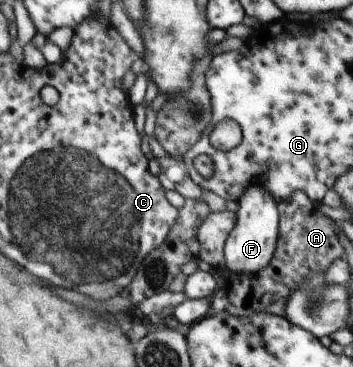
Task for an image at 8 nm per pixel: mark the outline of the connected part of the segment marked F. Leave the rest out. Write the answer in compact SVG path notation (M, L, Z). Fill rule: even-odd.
M252 184L240 199L231 204L237 216L235 227L224 245L223 268L235 276L255 276L269 265L276 252L279 235L279 212L273 194L260 184Z

